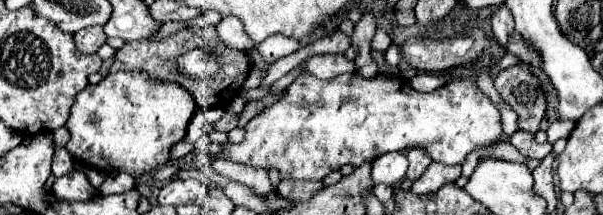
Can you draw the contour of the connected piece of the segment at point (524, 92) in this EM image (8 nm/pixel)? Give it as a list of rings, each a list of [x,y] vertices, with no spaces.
[[[513,66],[499,72],[495,88],[501,94],[501,100],[517,112],[519,128],[535,134],[545,114],[545,94],[541,94],[539,80],[525,66]]]

